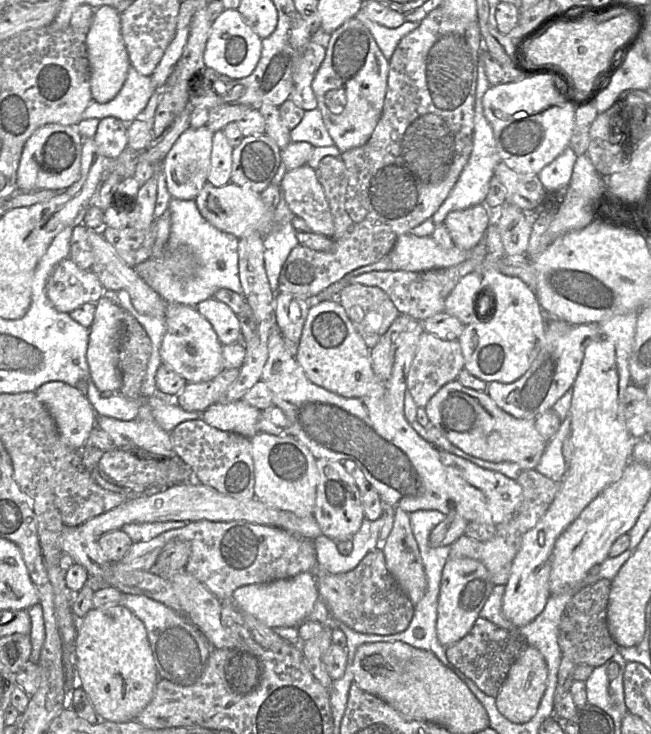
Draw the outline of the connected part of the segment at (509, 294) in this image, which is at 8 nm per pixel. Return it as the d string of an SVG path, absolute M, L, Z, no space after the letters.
M483 268L481 273L482 273L481 291L476 295L475 304L474 304L475 315L479 320L477 322L465 325L462 334L458 338L458 342L461 346L462 354L464 358L464 368L470 374L474 375L479 379L484 380L487 383L497 381L500 383L509 384L516 381L526 373L526 371L529 369L529 367L537 357L542 347L544 341L544 333L545 333L544 311L541 308L534 291L520 278L505 275L499 270L492 272L491 275L490 273L488 273L486 268Z

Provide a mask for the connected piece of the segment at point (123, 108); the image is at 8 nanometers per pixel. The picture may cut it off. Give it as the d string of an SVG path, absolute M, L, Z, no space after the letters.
M130 67L126 80L118 94L107 103L92 100L82 114L81 120L114 117L127 125L137 119L148 104L156 89L148 76L138 73Z

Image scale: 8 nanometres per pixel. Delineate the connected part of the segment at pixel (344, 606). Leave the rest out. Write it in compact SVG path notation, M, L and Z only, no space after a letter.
M380 547L367 553L359 564L349 572L331 574L322 572L317 567L313 574L316 579L319 598L325 603L334 620L364 634L390 635L402 632L408 627L413 616L414 605L389 573Z

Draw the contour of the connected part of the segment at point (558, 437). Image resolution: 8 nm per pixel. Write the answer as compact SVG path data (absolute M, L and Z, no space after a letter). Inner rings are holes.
M570 412L561 423L557 433L547 443L544 453L535 468L536 471L554 481L561 482L566 473L563 446L569 435L571 435Z

